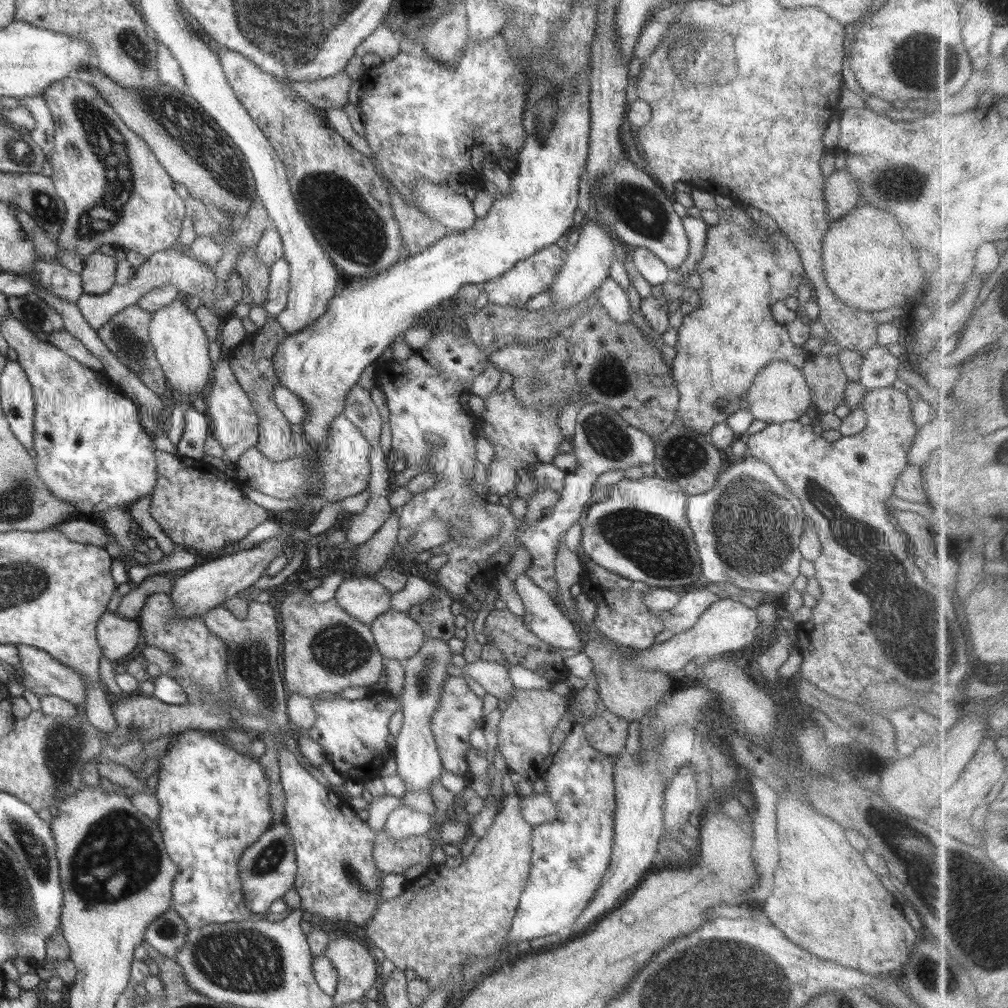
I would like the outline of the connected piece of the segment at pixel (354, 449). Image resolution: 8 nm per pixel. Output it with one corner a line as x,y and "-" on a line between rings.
343,414
336,417
327,432
327,446
319,450
305,450
290,460
272,462
255,446
250,447
234,463
236,481
250,486
278,500
290,500
296,493
322,496
329,502
339,502
348,496
360,494
369,487
371,475
371,444
358,425

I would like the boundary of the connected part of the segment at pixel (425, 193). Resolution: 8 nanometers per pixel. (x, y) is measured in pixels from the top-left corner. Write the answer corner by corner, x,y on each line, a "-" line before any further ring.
420,179
413,186
413,195
417,207
430,220
437,220
450,231
466,230
476,222
472,201
466,195
456,193
446,182
434,184

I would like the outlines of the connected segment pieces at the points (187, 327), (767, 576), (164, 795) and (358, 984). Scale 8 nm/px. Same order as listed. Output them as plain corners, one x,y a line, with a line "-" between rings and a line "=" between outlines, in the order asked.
178,296
174,302
152,314
148,332
166,380
184,396
198,394
201,403
202,391
209,384
213,372
213,362
208,355
207,347
209,338
196,319
196,315
182,303
182,297
184,296
=
755,456
742,457
740,462
730,465
724,470
724,474
717,477
714,488
706,491
704,494
697,494
689,496
686,503
686,518
689,522
692,534
694,534
694,541
697,546
697,551
702,562
702,574
708,582
712,584
720,584
720,582
732,582
740,588
748,588
749,590
756,590
760,592
775,592
786,595
788,589
792,587
792,583
798,576
800,576
800,561
803,559
802,554
799,552
799,539
805,529
807,515
805,514
804,507
801,500
791,492
789,486
779,478
779,476
767,465
764,461
758,460
=
186,730
176,734
157,766
158,786
154,795
160,805
157,823
168,856
178,868
172,884
173,908
189,929
210,924
240,922
252,912
246,904
238,864
242,853
259,840
273,822
268,802
270,783
256,758
244,756
226,742
211,738
208,731
=
340,936
330,939
322,955
327,956
338,971
337,991
333,996
335,1006
361,1001
374,986
378,962
364,945

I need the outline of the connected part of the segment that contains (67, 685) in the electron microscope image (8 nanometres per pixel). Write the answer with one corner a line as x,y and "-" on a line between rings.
15,645
21,668
21,684
39,698
56,695
75,704
83,711
85,706
85,680
73,668
58,662
46,651
28,645

